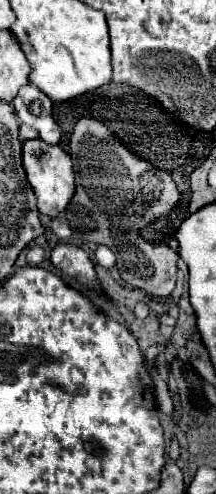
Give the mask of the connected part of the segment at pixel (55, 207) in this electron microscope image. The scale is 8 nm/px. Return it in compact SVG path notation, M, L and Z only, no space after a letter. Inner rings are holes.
M29 139L23 145L23 167L35 191L39 213L47 217L59 217L61 213L65 213L75 193L75 171L73 171L71 155L65 153L59 145L47 145L41 139Z

